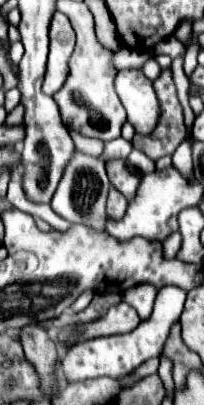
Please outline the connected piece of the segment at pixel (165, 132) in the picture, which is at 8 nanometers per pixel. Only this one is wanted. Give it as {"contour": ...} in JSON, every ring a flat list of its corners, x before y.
{"contour":[[169,68,163,69,160,76,153,82,161,113,159,123,149,135,135,133,133,147,147,153,153,161,163,155,171,155,177,145,185,137,185,121,183,121,183,107,177,99,177,89]]}

